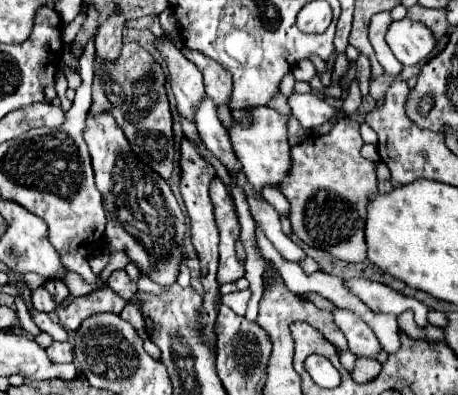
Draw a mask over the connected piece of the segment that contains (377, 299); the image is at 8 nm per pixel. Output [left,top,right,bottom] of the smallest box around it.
[344,278,428,326]

